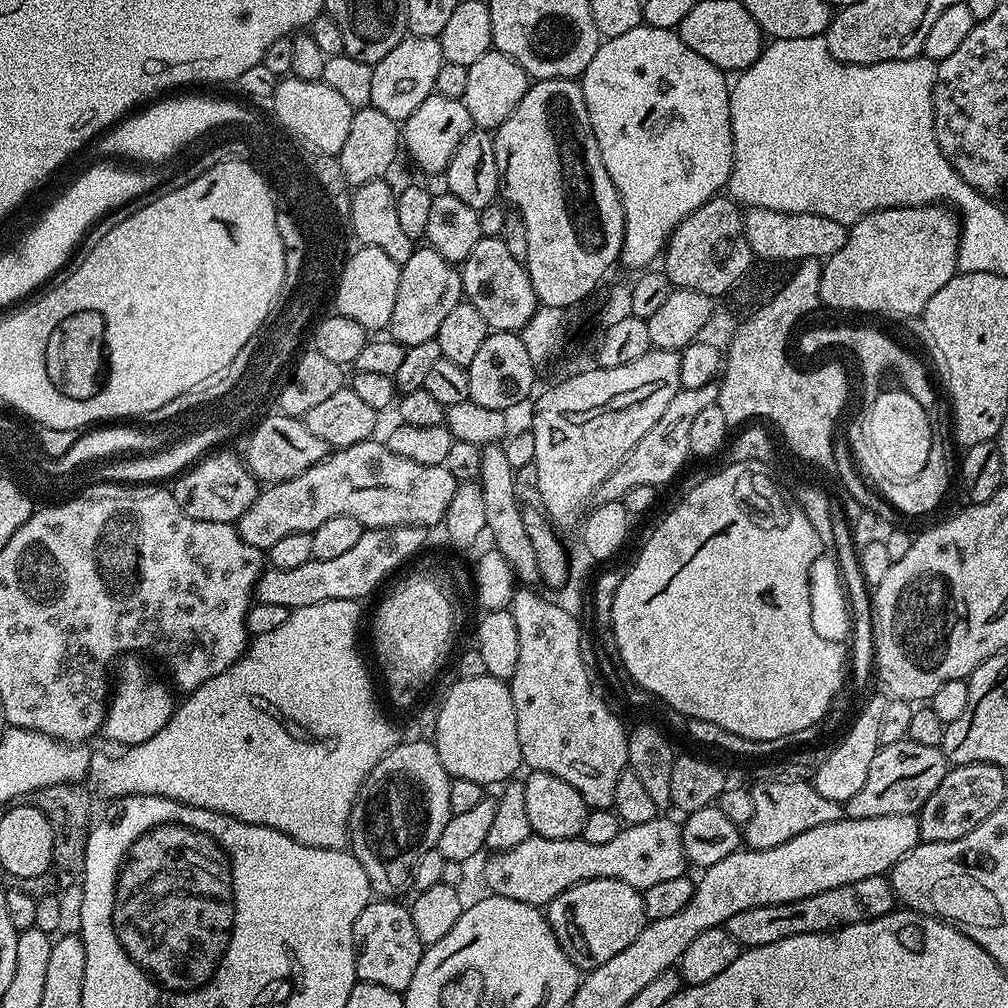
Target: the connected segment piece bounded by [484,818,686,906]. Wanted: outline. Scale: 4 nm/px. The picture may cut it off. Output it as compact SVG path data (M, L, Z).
M663 818L621 827L618 838L599 846L590 846L590 842L579 838L555 840L533 834L526 842L518 842L518 846L487 858L484 880L489 893L537 906L547 906L558 894L587 880L610 878L643 890L686 872L680 824Z

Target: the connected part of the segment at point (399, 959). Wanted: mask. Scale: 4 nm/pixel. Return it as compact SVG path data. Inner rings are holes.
M392 898L373 899L358 914L354 926L354 946L356 947L356 979L374 982L378 986L386 986L386 990L394 990L401 994L410 988L410 978L414 978L414 970L418 970L418 962L422 958L425 945L418 938L418 930L414 930L414 918L407 907L404 908Z

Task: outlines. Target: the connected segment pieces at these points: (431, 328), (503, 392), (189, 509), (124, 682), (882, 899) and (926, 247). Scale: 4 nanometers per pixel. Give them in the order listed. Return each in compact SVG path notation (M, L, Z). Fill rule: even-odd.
M427 246L413 247L410 258L400 265L398 298L394 302L394 314L390 314L387 331L391 339L410 349L422 342L436 339L438 326L454 306L462 303L465 295L461 269Z
M489 331L486 342L482 342L474 362L470 362L468 399L486 410L507 413L508 408L516 408L532 392L536 380L537 365L532 362L530 353L523 345L523 338L514 332Z
M213 451L175 477L174 495L178 506L192 520L236 524L258 495L258 481L239 455ZM213 455L213 456L212 456ZM257 487L257 488L256 488Z
M124 658L119 661L120 677L117 680L115 677L114 687L110 692L102 736L120 744L116 746L146 742L150 730L166 726L166 722L171 718L174 711L173 689L167 683L164 685L140 660L143 659Z
M887 875L871 876L858 882L850 882L846 886L838 886L834 890L826 890L822 894L814 894L810 898L802 898L793 904L775 904L758 906L754 910L742 910L742 914L730 917L726 927L730 938L738 941L741 949L757 948L770 946L770 942L782 942L782 938L798 934L831 932L858 922L882 918L893 911L897 904L896 896L892 893L891 879Z
M939 203L923 204L913 208L879 208L877 212L866 214L855 224L848 228L848 237L842 246L834 255L827 257L823 261L822 271L820 273L820 303L826 309L828 308L849 308L852 312L877 312L880 316L916 316L919 317L924 311L926 302L950 282L950 278L957 275L956 255L960 245L960 222L957 213L947 206L941 206Z

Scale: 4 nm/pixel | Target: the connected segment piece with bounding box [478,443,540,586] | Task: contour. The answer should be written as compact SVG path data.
M503 443L486 444L481 447L482 470L480 471L479 485L482 490L482 498L486 505L486 532L494 543L495 551L510 562L517 581L524 586L532 586L540 580L538 570L538 558L534 558L534 542L530 542L530 534L526 534L522 504L516 501L518 485L516 474L506 458L506 450Z

